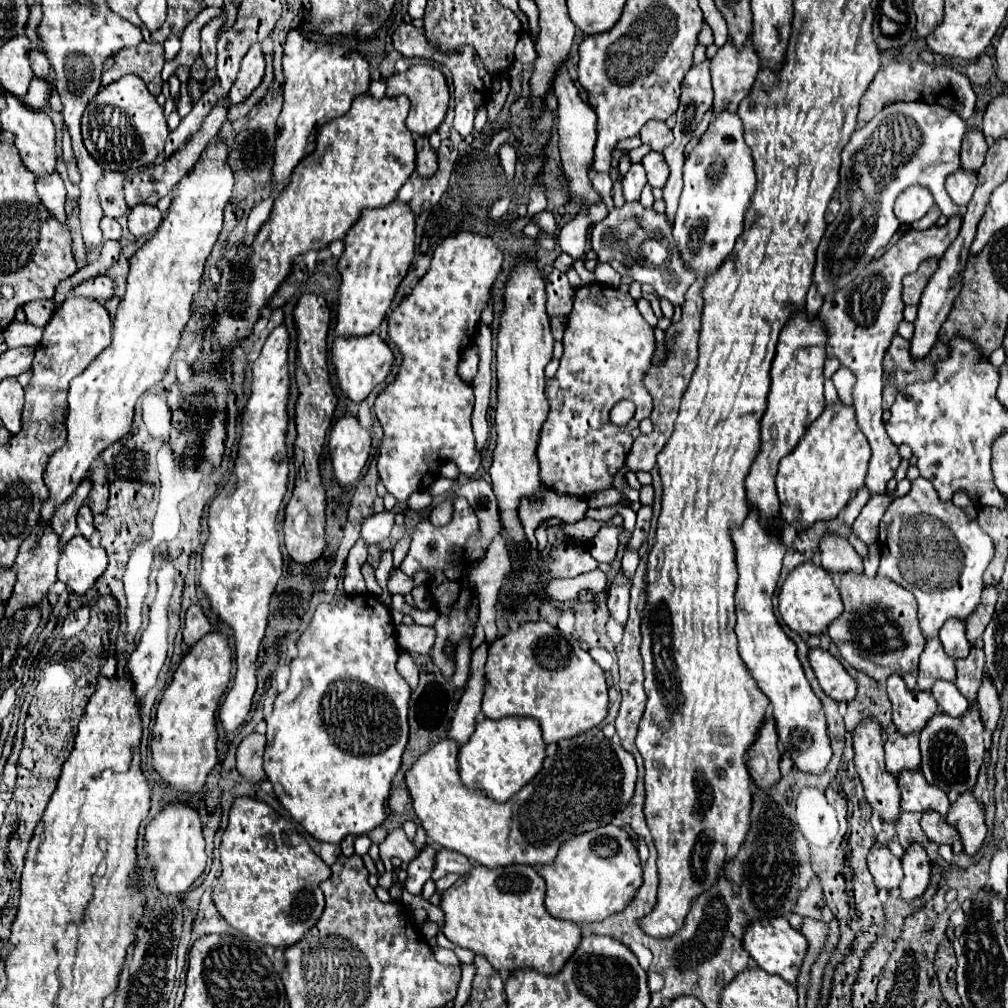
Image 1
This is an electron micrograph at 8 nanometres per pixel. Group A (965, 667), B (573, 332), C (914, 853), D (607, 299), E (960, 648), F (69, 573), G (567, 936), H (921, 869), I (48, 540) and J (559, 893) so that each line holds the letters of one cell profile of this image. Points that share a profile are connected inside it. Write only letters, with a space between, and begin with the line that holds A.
A
B D
C H
E
F
G
I
J

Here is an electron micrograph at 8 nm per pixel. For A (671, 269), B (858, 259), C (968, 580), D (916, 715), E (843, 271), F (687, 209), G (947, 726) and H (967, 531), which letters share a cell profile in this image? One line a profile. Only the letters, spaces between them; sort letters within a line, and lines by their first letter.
A
B E
C H
D
F
G

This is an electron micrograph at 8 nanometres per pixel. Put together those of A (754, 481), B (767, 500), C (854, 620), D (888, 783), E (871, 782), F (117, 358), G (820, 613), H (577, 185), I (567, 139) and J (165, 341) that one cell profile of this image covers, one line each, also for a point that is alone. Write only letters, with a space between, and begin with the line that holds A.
A B
C
D E
F J
G
H I

